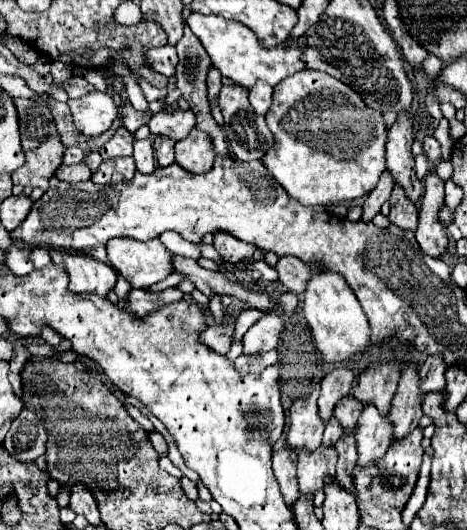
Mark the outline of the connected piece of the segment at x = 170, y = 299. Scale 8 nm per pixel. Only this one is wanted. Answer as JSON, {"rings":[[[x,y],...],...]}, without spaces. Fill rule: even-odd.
{"rings":[[[175,287],[175,289],[165,289],[165,291],[145,291],[145,289],[131,289],[127,295],[127,303],[129,309],[137,315],[137,317],[145,317],[149,311],[159,309],[163,305],[175,303],[183,299],[183,293]]]}

